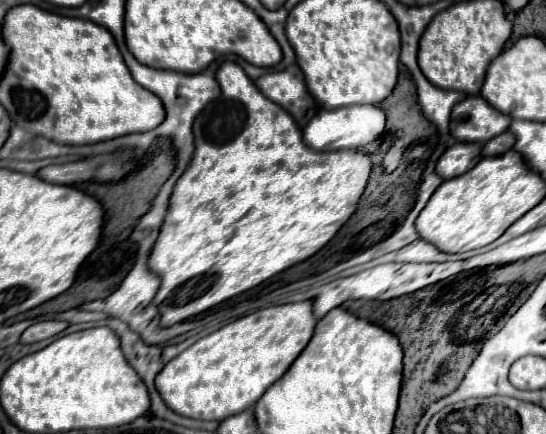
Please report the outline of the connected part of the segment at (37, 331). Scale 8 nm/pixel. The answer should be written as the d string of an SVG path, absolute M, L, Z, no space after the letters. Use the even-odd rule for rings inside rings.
M41 321L41 323L35 323L35 325L31 325L29 329L23 331L21 343L35 343L35 341L49 339L49 337L61 333L65 327L67 327L65 321Z

